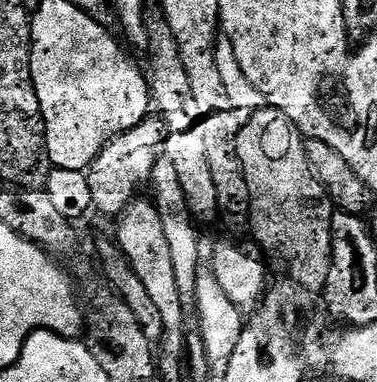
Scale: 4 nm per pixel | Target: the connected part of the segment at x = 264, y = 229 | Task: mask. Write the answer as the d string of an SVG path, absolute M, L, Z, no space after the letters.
M273 108L255 110L247 118L236 141L250 193L248 221L257 245L286 265L286 274L296 289L310 294L325 291L332 256L330 225L336 207L308 164L304 136L288 116Z

